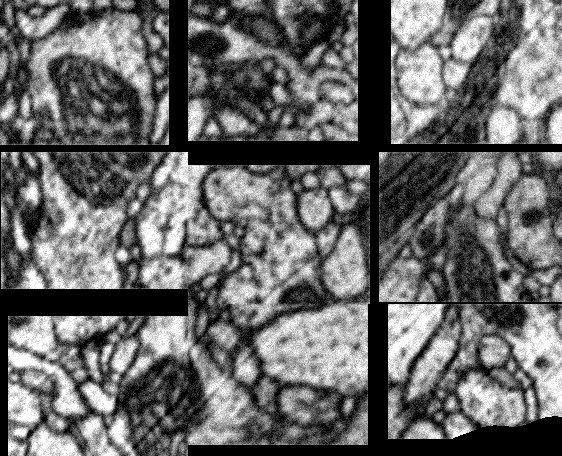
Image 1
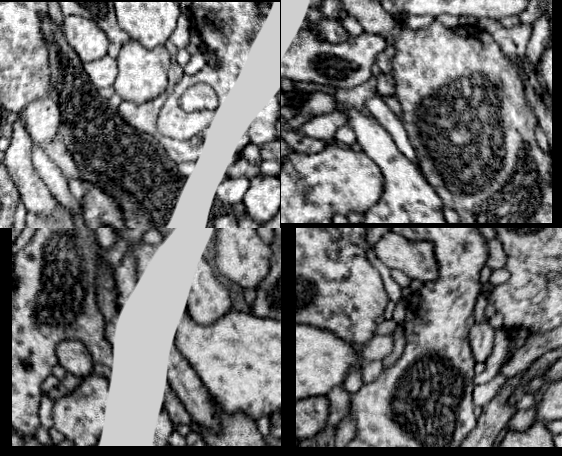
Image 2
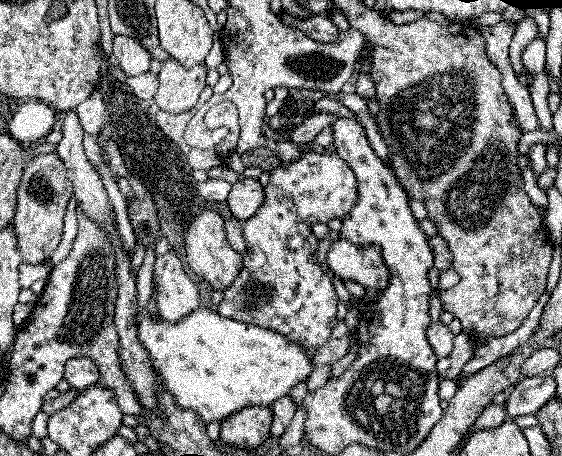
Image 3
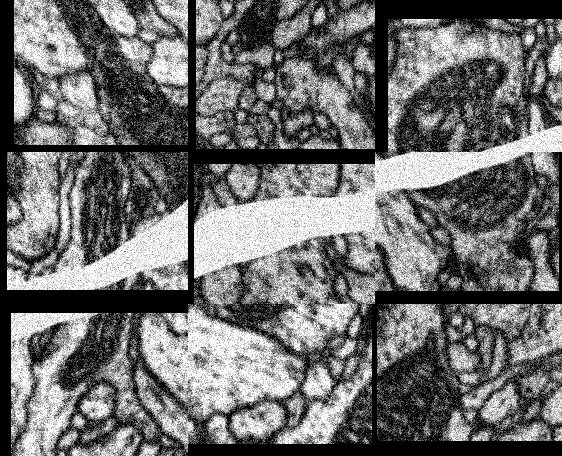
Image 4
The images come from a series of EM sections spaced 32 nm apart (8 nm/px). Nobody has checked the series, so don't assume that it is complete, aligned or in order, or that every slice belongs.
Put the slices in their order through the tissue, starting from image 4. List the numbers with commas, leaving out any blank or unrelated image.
4, 1, 2, 3

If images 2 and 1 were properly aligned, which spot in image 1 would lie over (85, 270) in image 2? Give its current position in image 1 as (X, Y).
(458, 286)

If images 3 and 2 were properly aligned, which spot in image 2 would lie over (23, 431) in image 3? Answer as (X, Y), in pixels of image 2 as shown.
(29, 420)

